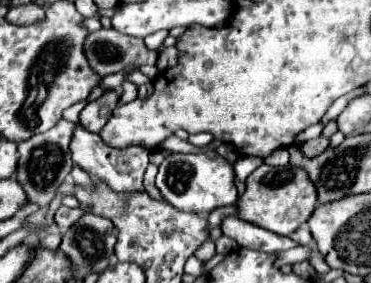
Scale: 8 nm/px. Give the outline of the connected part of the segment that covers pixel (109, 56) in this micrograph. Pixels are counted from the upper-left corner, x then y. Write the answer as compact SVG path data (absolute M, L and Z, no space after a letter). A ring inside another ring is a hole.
M114 28L88 34L84 40L84 54L90 68L100 76L114 74L126 66L140 68L142 64L156 64L158 60L158 52L148 50L142 38L124 36Z

